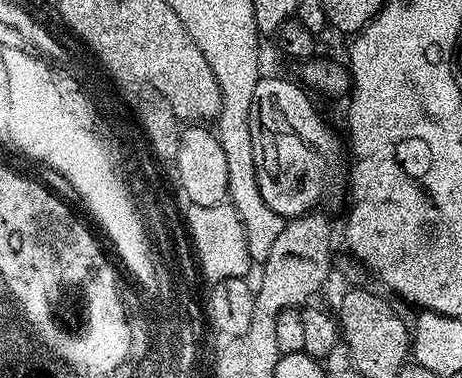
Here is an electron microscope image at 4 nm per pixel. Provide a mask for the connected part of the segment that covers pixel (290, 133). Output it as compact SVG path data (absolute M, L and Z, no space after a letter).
M262 76L261 82L255 87L255 99L251 103L251 143L255 147L255 171L259 179L259 191L263 191L263 199L267 203L267 207L271 207L271 211L275 211L281 217L292 219L316 210L317 205L321 201L321 196L328 191L333 185L333 180L337 177L337 172L341 169L341 149L343 153L343 141L333 134L333 129L317 114L317 109L313 106L313 101L308 97L310 94L296 80L288 81L285 77L269 77Z

